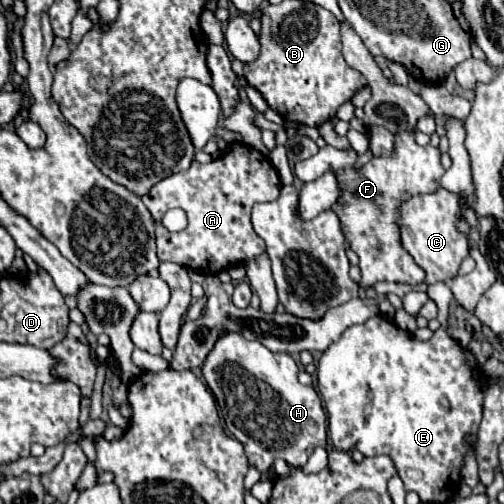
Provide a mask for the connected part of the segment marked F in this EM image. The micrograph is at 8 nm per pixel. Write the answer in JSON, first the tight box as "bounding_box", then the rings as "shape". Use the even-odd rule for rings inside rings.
{"bounding_box":[295,130,443,288],"shape":[[[411,130],[395,134],[395,144],[391,156],[375,156],[361,168],[355,168],[357,152],[353,148],[339,150],[333,146],[321,148],[309,160],[295,164],[295,174],[303,182],[313,182],[325,172],[333,172],[339,182],[341,198],[337,200],[333,212],[341,220],[343,236],[349,248],[359,256],[361,284],[365,288],[375,282],[401,282],[401,284],[421,284],[425,282],[425,272],[415,264],[409,252],[401,246],[399,232],[399,206],[415,194],[431,194],[441,188],[443,166],[439,162],[441,154],[433,146],[419,146]],[[347,194],[347,196],[345,196]]]}

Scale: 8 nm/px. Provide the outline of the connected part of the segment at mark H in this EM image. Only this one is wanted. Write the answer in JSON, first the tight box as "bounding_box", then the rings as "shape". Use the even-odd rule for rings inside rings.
{"bounding_box":[201,332,327,474],"shape":[[[223,332],[205,358],[201,372],[217,404],[221,406],[225,426],[243,444],[249,466],[255,466],[261,474],[273,468],[275,458],[285,460],[293,468],[301,468],[317,446],[327,446],[327,416],[323,410],[323,402],[313,386],[303,386],[299,382],[299,368],[289,354],[271,352],[261,342],[251,342],[239,332]]]}

